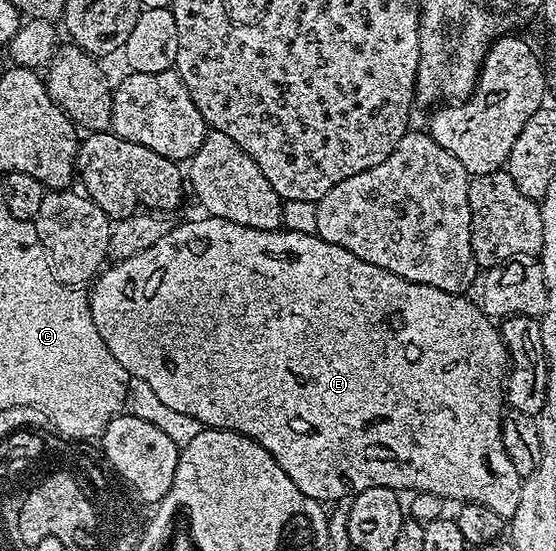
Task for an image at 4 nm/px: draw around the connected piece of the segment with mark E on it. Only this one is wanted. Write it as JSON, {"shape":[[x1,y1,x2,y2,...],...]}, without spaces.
{"shape":[[200,218,193,219,190,223,181,223,178,227,177,224,170,226,169,232,163,237,159,237,159,241,155,241,155,245,151,245,151,249,143,249,143,253,135,253,135,257,127,257,106,266,97,278,92,280,91,288,93,287,93,291,90,290,88,296,91,305,91,317,95,317,95,329,99,329,99,337,103,337,103,345,107,345,107,349,111,349,111,357,115,357,115,361,119,361,119,365,123,365,123,369,130,377,139,381,147,381,147,385,151,385,152,391,170,409,175,409,178,413,188,413,191,417,195,417,195,421,199,421,202,428,214,427,220,431,234,431,240,435,251,437,259,445,263,445,263,449,267,449,267,453,271,453,271,457,275,457,279,469,283,469,283,473,287,473,287,477,291,477,291,481,295,481,299,493,316,499,322,505,328,504,328,499,346,498,345,500,348,500,350,497,358,495,363,489,386,487,398,493,406,493,405,491,409,491,408,493,418,491,431,493,446,501,454,499,457,505,466,503,487,505,487,509,499,513,499,517,503,517,507,521,512,520,515,509,519,506,519,493,521,492,523,477,517,472,515,465,511,465,511,461,507,457,507,449,503,449,503,437,501,436,501,420,507,407,505,376,509,369,509,354,501,336,500,326,490,319,474,300,472,303,468,299,470,297,468,294,452,295,451,293,443,293,443,289,435,289,431,285,407,281,387,269,379,269,379,265,371,265,367,261,355,257,355,253,347,253,347,249,343,249,339,245,331,245,327,241,323,241,317,235,295,233,284,229,264,231,263,229,251,229,247,225,235,225,235,221,227,221,226,219]]}

